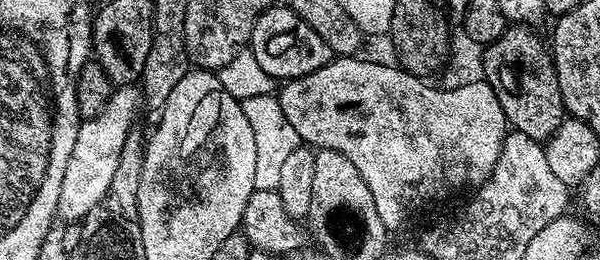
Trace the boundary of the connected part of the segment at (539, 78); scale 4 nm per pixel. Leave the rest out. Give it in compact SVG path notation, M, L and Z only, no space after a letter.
M509 27L504 35L488 46L485 53L484 80L495 91L499 107L503 107L506 122L514 130L526 133L542 143L557 134L562 121L566 120L565 104L559 91L557 68L553 66L552 52L536 37L529 27Z

